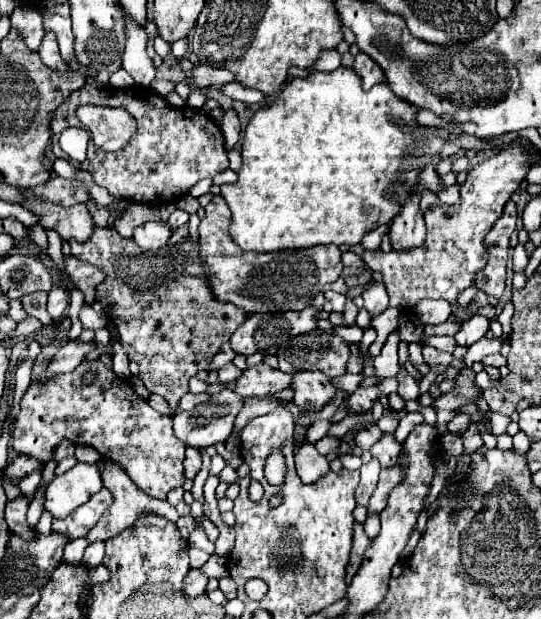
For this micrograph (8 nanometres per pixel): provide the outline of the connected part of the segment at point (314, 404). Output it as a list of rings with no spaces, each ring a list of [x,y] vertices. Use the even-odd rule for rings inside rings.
[[[318,371],[294,373],[294,403],[302,411],[322,411],[336,397],[332,379]]]

